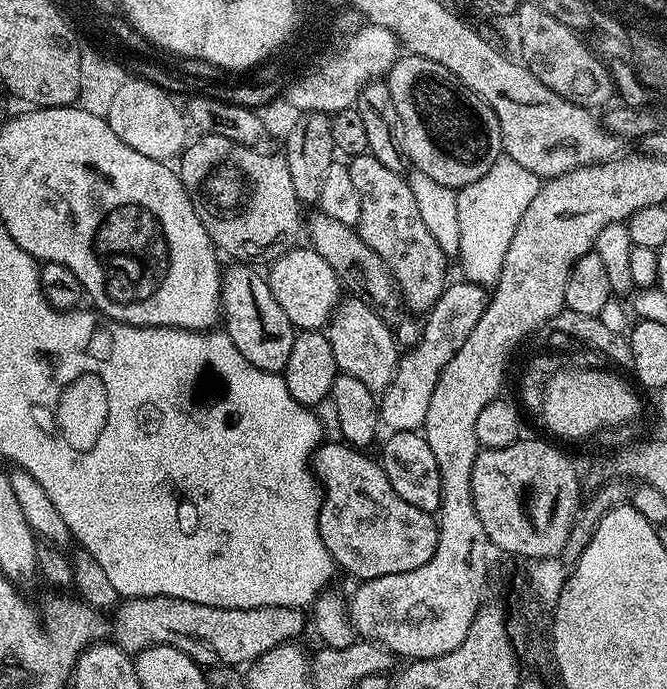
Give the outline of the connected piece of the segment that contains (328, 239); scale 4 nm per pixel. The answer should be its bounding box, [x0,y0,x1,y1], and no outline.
[306,211,402,312]

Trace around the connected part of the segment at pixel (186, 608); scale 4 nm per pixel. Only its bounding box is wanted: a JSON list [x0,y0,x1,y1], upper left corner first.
[111,596,304,666]

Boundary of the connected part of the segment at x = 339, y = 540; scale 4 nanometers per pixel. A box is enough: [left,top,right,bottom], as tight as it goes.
[310,442,440,582]

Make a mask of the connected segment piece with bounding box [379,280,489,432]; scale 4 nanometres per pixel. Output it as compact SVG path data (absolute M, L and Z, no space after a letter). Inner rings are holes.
M458 280L449 283L439 296L438 302L428 310L423 321L422 334L418 343L405 351L397 364L395 378L381 395L381 425L389 431L419 431L426 420L430 397L441 376L442 369L454 354L462 348L462 343L474 330L489 301L487 289L483 285Z

